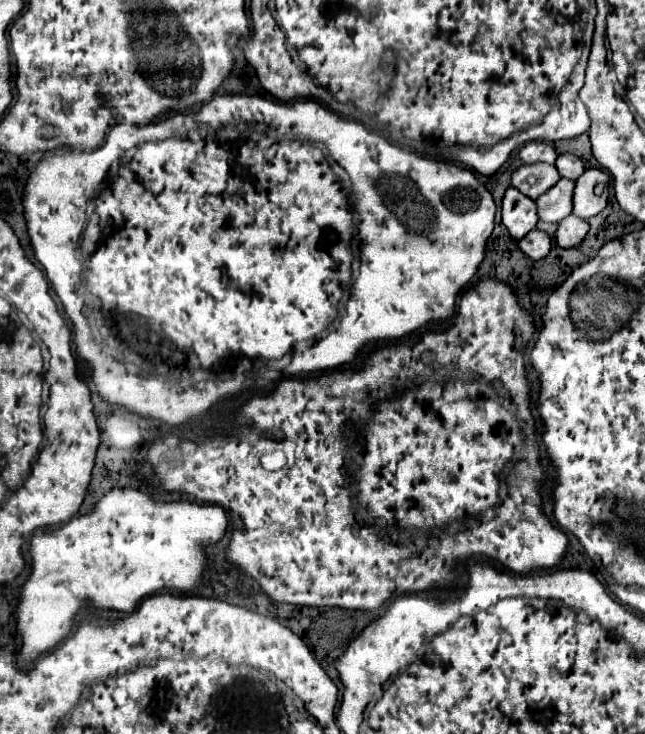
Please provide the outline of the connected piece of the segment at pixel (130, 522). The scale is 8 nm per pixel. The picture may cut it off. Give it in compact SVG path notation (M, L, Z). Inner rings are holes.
M113 488L109 490L95 506L93 514L87 514L87 516L79 516L79 518L73 518L71 522L67 522L63 528L55 530L55 532L41 532L37 534L33 540L31 540L31 558L33 558L33 572L27 580L27 586L23 586L21 590L21 604L19 604L19 610L17 610L17 630L21 632L23 636L23 646L21 646L21 652L17 656L19 664L27 664L29 660L37 658L41 652L47 652L51 650L55 644L59 644L71 630L73 622L75 622L75 614L81 612L81 608L101 608L101 610L117 610L117 612L133 612L137 602L147 596L147 594L157 594L157 592L171 592L171 590L177 590L177 592L191 592L197 584L201 584L203 580L203 570L209 562L207 554L205 554L205 546L207 544L215 544L223 538L227 530L227 514L221 506L213 506L213 504L195 504L195 502L155 502L151 500L147 494L139 492L139 490L133 490L133 488Z

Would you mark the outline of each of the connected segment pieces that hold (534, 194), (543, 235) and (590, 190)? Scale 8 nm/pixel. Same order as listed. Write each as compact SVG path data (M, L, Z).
M527 164L513 172L511 186L525 196L537 200L543 192L553 188L561 180L555 164Z
M531 230L529 234L525 234L525 238L519 240L519 248L533 260L545 258L549 248L551 248L551 238L547 232L541 230Z
M585 170L575 186L573 214L579 218L591 218L607 206L609 176L603 170Z

